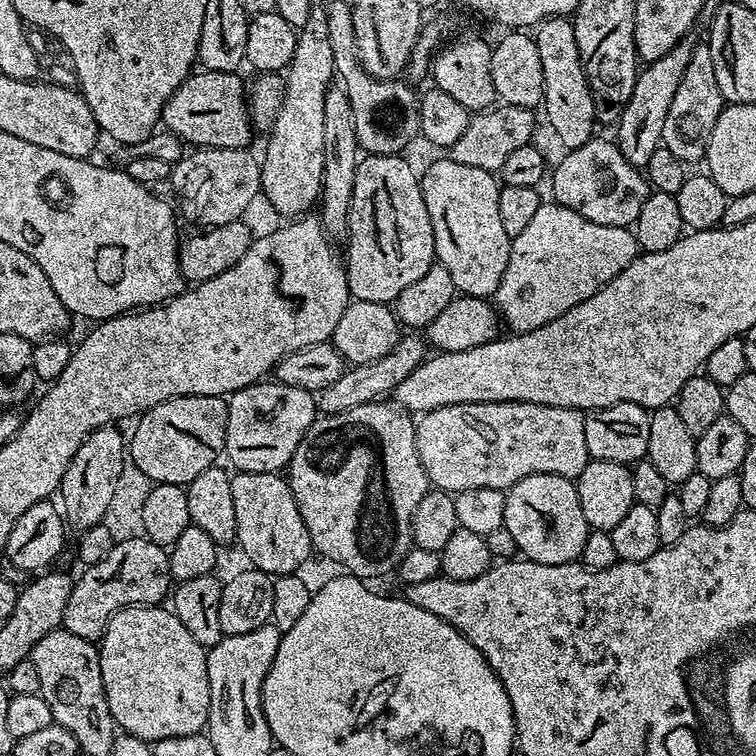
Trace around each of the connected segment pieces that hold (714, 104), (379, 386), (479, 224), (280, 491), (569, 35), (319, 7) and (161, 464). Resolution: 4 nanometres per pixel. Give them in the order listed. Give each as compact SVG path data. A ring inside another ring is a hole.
M697 43L694 54L690 54L690 66L682 74L682 83L670 102L670 114L666 114L666 126L662 126L663 147L674 154L674 158L692 166L695 160L703 161L708 154L710 130L718 122L718 114L726 107L724 95L718 90L718 77L714 74L714 58L710 58L707 43Z
M416 334L401 335L400 340L384 357L376 361L366 362L349 367L340 375L338 382L326 386L318 393L318 408L321 413L333 416L346 410L354 410L354 406L366 406L383 401L395 393L396 387L409 376L412 371L426 359L426 344Z
M441 158L420 177L420 189L434 226L436 260L446 266L457 293L465 296L495 297L498 282L510 262L512 237L506 234L498 215L501 185L491 172L478 166L462 166Z
M236 472L232 476L232 493L236 519L235 543L240 544L247 563L273 578L291 576L300 570L304 559L313 555L314 549L287 479L275 472Z
M549 16L534 28L534 39L538 46L538 59L542 62L542 116L548 119L552 132L571 150L593 139L596 118L596 103L582 70L582 58L578 54L578 42L574 38L574 26L568 16Z
M313 3L310 10L310 18L306 18L306 26L299 28L296 34L296 45L294 46L294 58L290 58L284 76L284 97L282 98L282 106L276 112L276 120L273 122L270 131L267 133L268 145L264 148L264 156L259 161L261 170L260 191L263 199L268 199L268 204L280 216L288 216L284 218L299 218L305 214L311 213L317 207L320 198L320 187L322 186L322 174L324 173L324 143L322 142L322 109L326 102L326 94L328 89L333 87L334 77L336 76L336 67L334 66L334 53L330 47L330 33L326 26L326 14L328 13L327 3Z
M179 396L148 409L130 432L130 460L152 484L186 486L224 456L228 402L222 396Z

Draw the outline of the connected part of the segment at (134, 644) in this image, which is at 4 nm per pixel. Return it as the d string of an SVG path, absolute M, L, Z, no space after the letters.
M141 606L139 608L123 608L118 614L114 614L110 618L110 622L106 626L104 635L100 637L98 641L98 647L100 649L100 665L102 666L102 682L106 685L106 702L110 702L110 714L116 719L117 729L123 730L127 735L136 736L140 740L147 740L149 742L155 742L162 738L178 738L179 736L194 736L197 735L207 725L208 711L210 710L210 682L208 681L208 653L204 647L198 642L194 642L194 637L190 634L190 630L186 630L186 626L182 626L182 622L178 622L171 610L164 606Z

